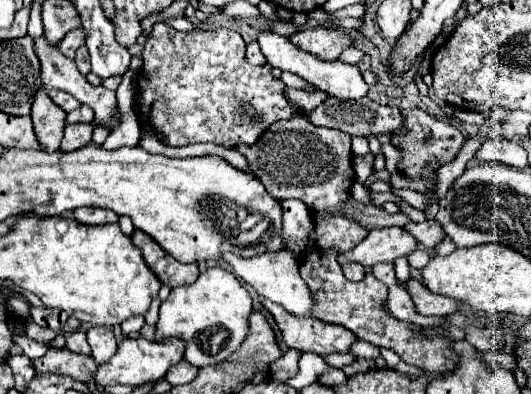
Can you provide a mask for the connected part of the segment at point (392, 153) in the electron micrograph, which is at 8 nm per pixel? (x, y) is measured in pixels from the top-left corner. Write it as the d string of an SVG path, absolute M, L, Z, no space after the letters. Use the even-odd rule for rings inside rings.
M387 140L381 142L383 150L385 150L385 158L387 158L387 170L389 172L397 172L397 162L399 162L399 150L395 146L391 146Z

